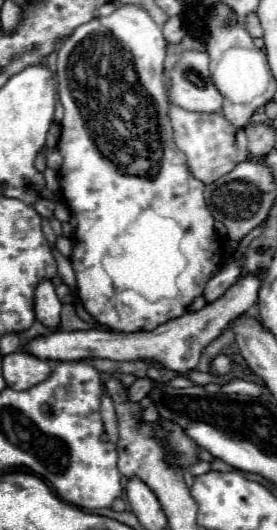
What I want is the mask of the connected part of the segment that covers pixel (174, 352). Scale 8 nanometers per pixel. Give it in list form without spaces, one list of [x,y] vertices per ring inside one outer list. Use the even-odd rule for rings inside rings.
[[[247,273],[237,279],[233,287],[227,289],[227,293],[217,299],[215,303],[205,305],[201,311],[195,313],[185,313],[181,317],[175,317],[153,331],[135,331],[135,333],[119,333],[119,331],[99,331],[99,329],[89,329],[89,331],[55,331],[47,337],[37,337],[27,345],[27,353],[33,353],[39,359],[45,361],[77,361],[77,359],[93,359],[93,357],[105,357],[113,361],[157,361],[165,369],[173,371],[191,371],[199,363],[201,351],[215,341],[221,331],[245,313],[251,305],[257,303],[257,293],[261,287],[261,273]]]

